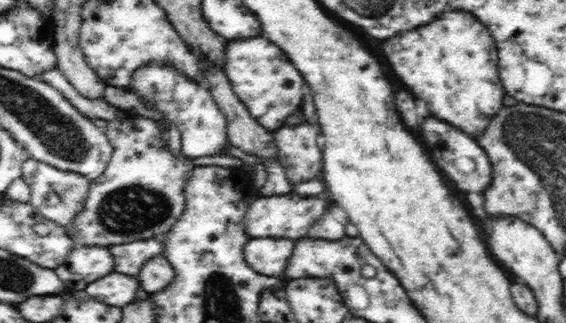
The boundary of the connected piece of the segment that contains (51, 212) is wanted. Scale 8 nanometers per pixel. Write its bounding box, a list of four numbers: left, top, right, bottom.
[22,158,90,227]

